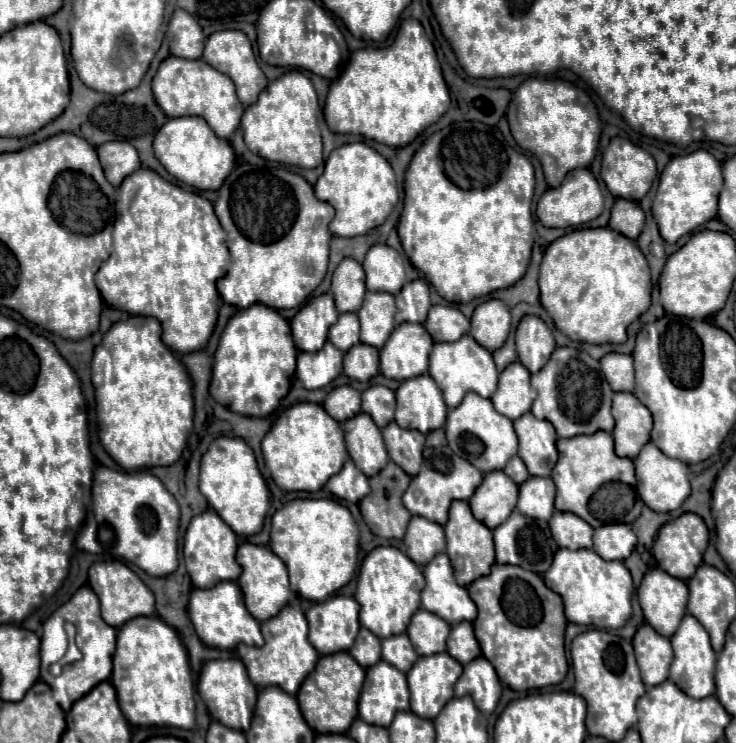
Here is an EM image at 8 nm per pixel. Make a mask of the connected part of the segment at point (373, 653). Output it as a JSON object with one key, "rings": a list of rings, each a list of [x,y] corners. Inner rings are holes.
{"rings":[[[360,628],[360,636],[356,638],[356,644],[350,648],[350,656],[362,668],[370,668],[380,660],[380,638],[376,638],[370,630]]]}

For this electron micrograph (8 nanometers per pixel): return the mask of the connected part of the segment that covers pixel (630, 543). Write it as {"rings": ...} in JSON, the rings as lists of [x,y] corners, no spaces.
{"rings":[[[602,524],[594,530],[593,549],[604,560],[626,560],[636,546],[629,524]]]}

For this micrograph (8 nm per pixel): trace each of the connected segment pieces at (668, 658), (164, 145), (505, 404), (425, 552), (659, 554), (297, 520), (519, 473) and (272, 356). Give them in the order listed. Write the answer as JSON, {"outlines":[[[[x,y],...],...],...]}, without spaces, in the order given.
{"outlines":[[[[644,624],[634,636],[634,652],[646,686],[656,686],[668,680],[668,668],[672,664],[672,646],[668,638]]],[[[200,116],[168,118],[154,136],[154,156],[160,160],[170,176],[196,190],[218,190],[236,162],[230,142],[220,140]]],[[[514,362],[500,374],[498,388],[490,400],[502,416],[516,420],[530,412],[534,398],[536,392],[530,386],[530,372],[520,362]]],[[[412,516],[404,536],[404,546],[414,564],[426,566],[436,554],[444,552],[444,528],[422,516]]],[[[682,514],[678,520],[668,522],[666,526],[660,528],[656,542],[654,542],[654,558],[656,564],[668,572],[674,578],[680,580],[690,580],[698,568],[698,564],[702,564],[702,554],[708,546],[708,528],[704,524],[704,520],[696,514]]],[[[292,500],[272,516],[270,548],[280,556],[290,572],[290,588],[302,598],[322,602],[350,582],[358,564],[358,526],[346,506],[336,500]]],[[[514,456],[514,458],[506,464],[504,474],[508,474],[516,484],[522,484],[524,480],[528,480],[528,478],[530,478],[530,474],[528,474],[528,470],[526,470],[524,462],[522,462],[518,456]]],[[[254,304],[234,314],[214,354],[210,396],[228,410],[242,416],[268,416],[288,394],[294,380],[298,350],[292,344],[290,324],[272,308]]]]}

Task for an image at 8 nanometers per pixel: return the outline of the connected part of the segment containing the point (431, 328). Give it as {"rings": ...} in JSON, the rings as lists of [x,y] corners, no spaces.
{"rings":[[[432,306],[424,326],[434,342],[456,342],[470,330],[470,320],[454,306]]]}

